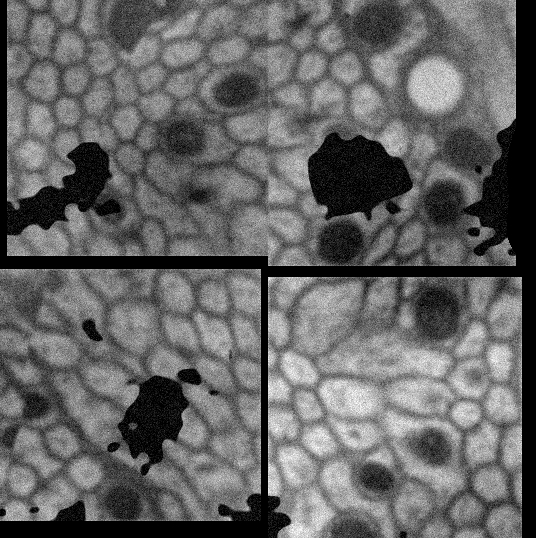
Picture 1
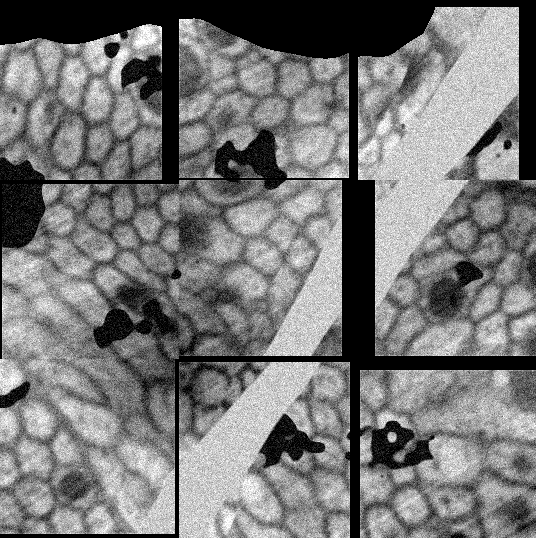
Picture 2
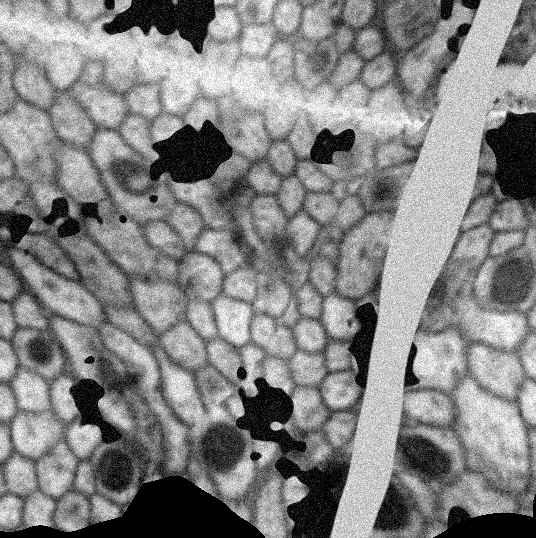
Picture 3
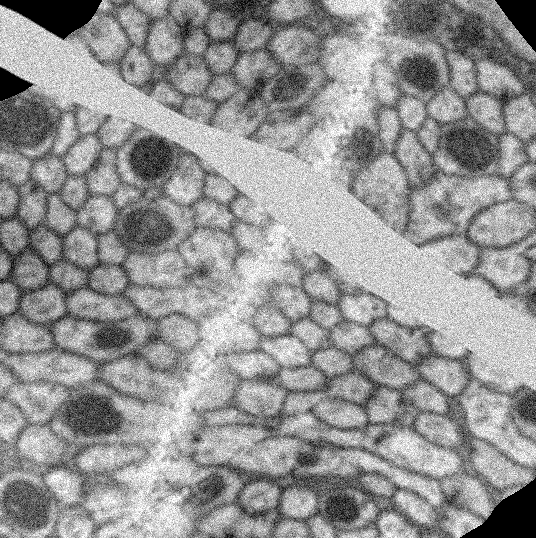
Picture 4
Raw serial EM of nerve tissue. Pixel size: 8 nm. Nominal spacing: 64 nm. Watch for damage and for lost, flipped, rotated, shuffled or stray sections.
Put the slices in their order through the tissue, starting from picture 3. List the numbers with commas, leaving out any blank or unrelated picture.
3, 2, 1, 4

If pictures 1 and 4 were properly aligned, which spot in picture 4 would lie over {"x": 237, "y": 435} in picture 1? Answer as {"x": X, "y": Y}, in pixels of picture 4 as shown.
{"x": 389, "y": 399}

